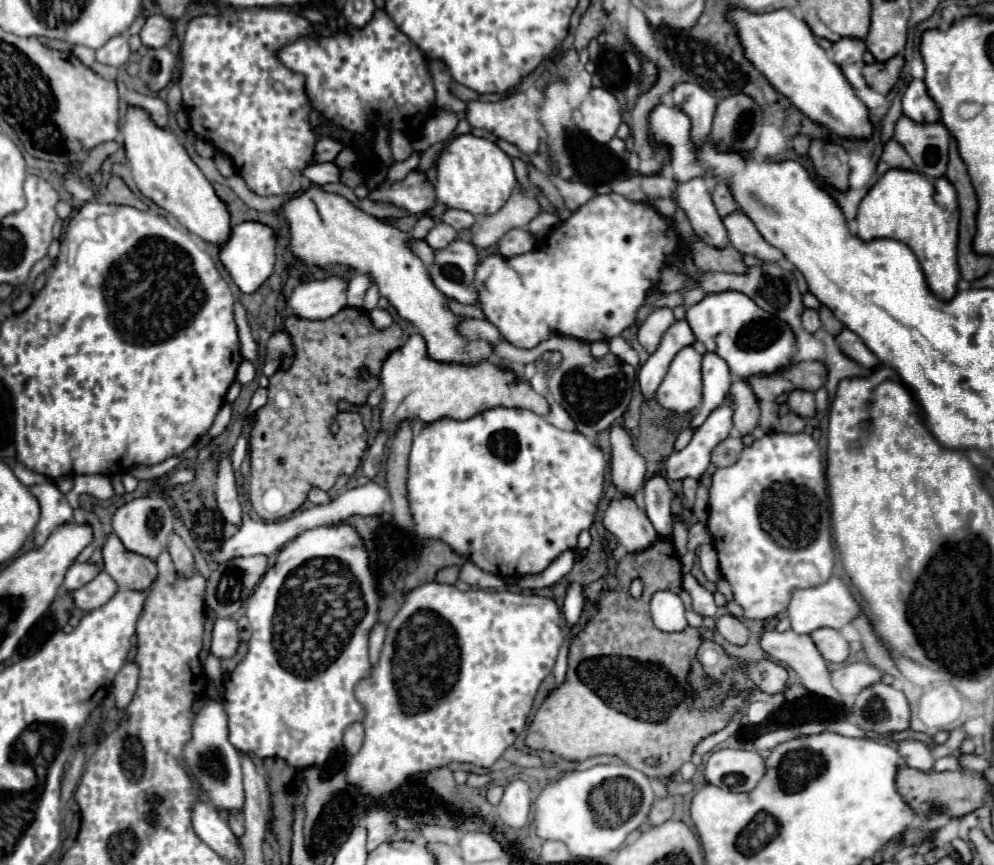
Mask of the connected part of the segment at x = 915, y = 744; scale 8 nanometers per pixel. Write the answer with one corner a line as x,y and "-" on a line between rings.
902,740
898,744
898,752
902,754
902,760
908,768
916,768
922,772
930,772
934,764
934,756
930,748
918,740

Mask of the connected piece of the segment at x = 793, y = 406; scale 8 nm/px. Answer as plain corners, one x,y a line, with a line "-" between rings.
792,390
786,396
788,396
786,404
788,404
788,408
792,412
796,412
802,418
814,416
816,406
814,406
814,394
812,392
808,392
808,390

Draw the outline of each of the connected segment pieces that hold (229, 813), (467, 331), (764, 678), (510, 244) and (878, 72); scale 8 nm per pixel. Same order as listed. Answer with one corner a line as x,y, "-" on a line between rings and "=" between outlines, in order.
218,810
222,820
228,822
228,826
239,838
244,834
244,812
240,810
=
464,316
460,322
460,334
470,340
484,338
488,342
504,342
504,336
500,334
500,330
494,324
490,324
488,320
476,320
468,316
=
762,660
758,664
752,664
748,668
748,676
754,682
754,686
766,694
784,692
786,680
788,680
788,672
770,660
=
514,228
510,230
500,242
498,242
498,252
504,258
512,258
524,252
530,252
534,248
534,238
524,230
524,228
=
898,54
886,62
874,62
874,64
866,64
862,74
866,78
866,84
876,90
878,94
888,94
890,88
894,86
900,70
902,70
902,64
904,64
904,58

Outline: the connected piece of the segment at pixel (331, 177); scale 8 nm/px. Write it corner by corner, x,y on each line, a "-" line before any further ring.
334,162
306,164
306,168
302,170
302,176
308,178
312,184
324,186
324,184
330,184
330,182
338,182
340,180
340,170

